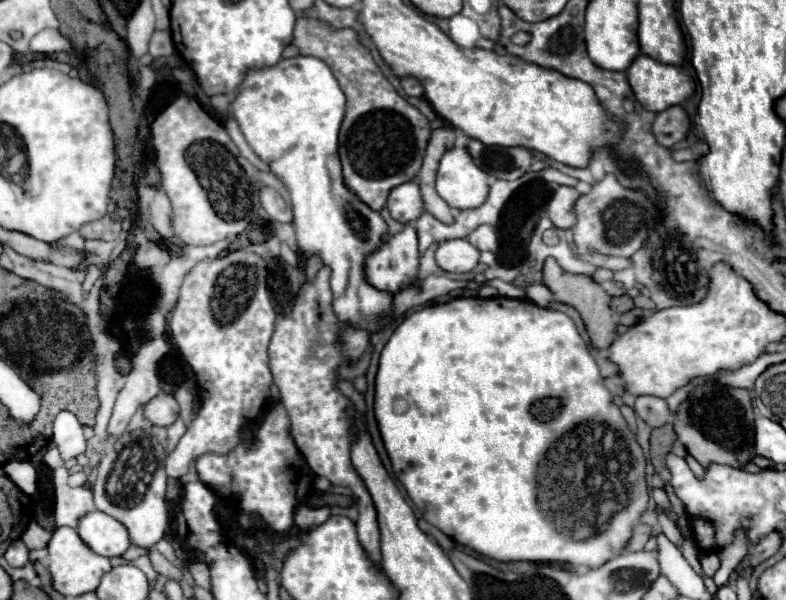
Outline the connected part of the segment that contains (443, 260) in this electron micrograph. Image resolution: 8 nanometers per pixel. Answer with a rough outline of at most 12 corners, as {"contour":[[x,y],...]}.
{"contour":[[444,240],[436,264],[446,272],[470,272],[480,252],[466,240]]}

